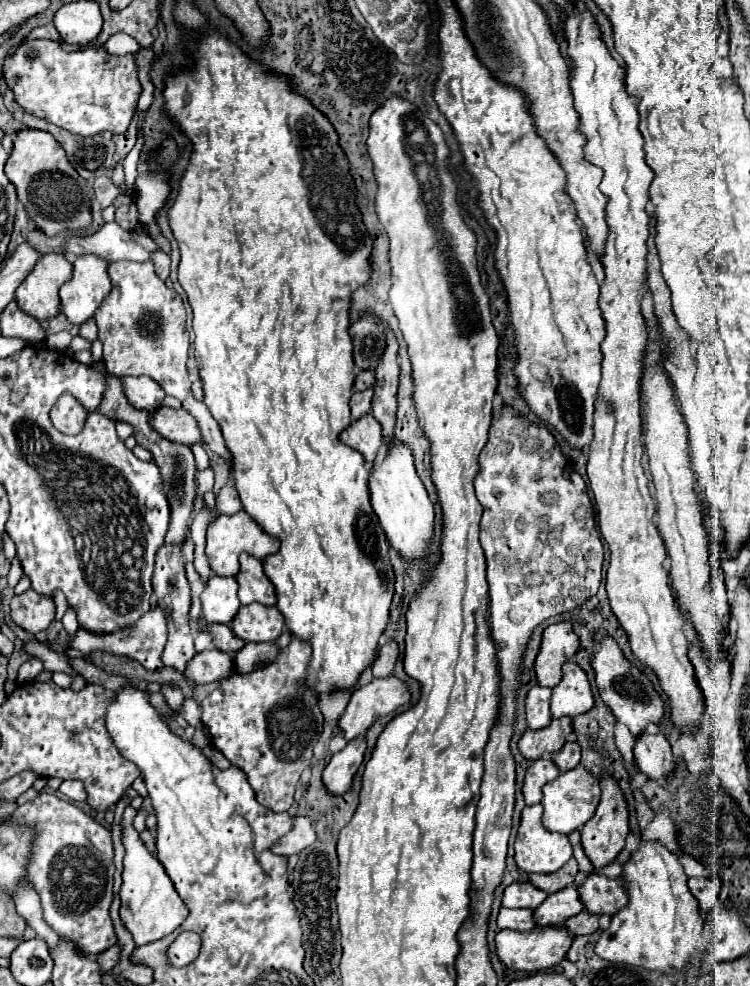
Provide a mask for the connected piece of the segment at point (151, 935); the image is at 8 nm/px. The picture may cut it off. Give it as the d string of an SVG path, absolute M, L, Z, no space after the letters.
M131 806L125 808L121 818L121 842L125 846L125 870L123 870L123 886L121 886L121 920L125 928L133 934L133 940L137 946L155 942L167 934L171 934L175 928L179 928L187 918L187 906L179 898L179 894L173 888L173 882L169 880L163 864L147 850L143 840L139 838L139 832L133 828L133 818L137 810Z

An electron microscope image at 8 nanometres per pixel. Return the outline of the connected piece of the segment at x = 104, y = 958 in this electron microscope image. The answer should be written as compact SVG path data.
M116 943L112 947L103 951L98 956L98 962L103 970L110 970L115 967L120 959L120 947Z

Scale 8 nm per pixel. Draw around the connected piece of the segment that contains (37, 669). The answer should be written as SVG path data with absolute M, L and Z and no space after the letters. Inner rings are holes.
M33 657L19 668L16 683L19 685L25 684L25 682L32 682L43 670L43 663L39 659Z

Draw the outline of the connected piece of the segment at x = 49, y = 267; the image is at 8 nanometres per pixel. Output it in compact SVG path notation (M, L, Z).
M43 254L33 272L27 276L27 280L17 288L15 300L19 302L21 310L25 310L29 316L37 320L47 320L59 314L59 288L61 284L69 282L73 276L73 264L63 254Z

